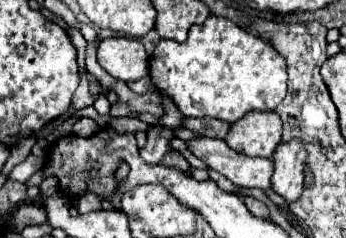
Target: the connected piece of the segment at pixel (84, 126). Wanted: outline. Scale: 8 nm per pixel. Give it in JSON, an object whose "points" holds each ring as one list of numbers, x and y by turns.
{"points":[[87,117,77,119,73,125,73,135,77,135,77,137,91,137,95,131,97,131,97,123]]}

